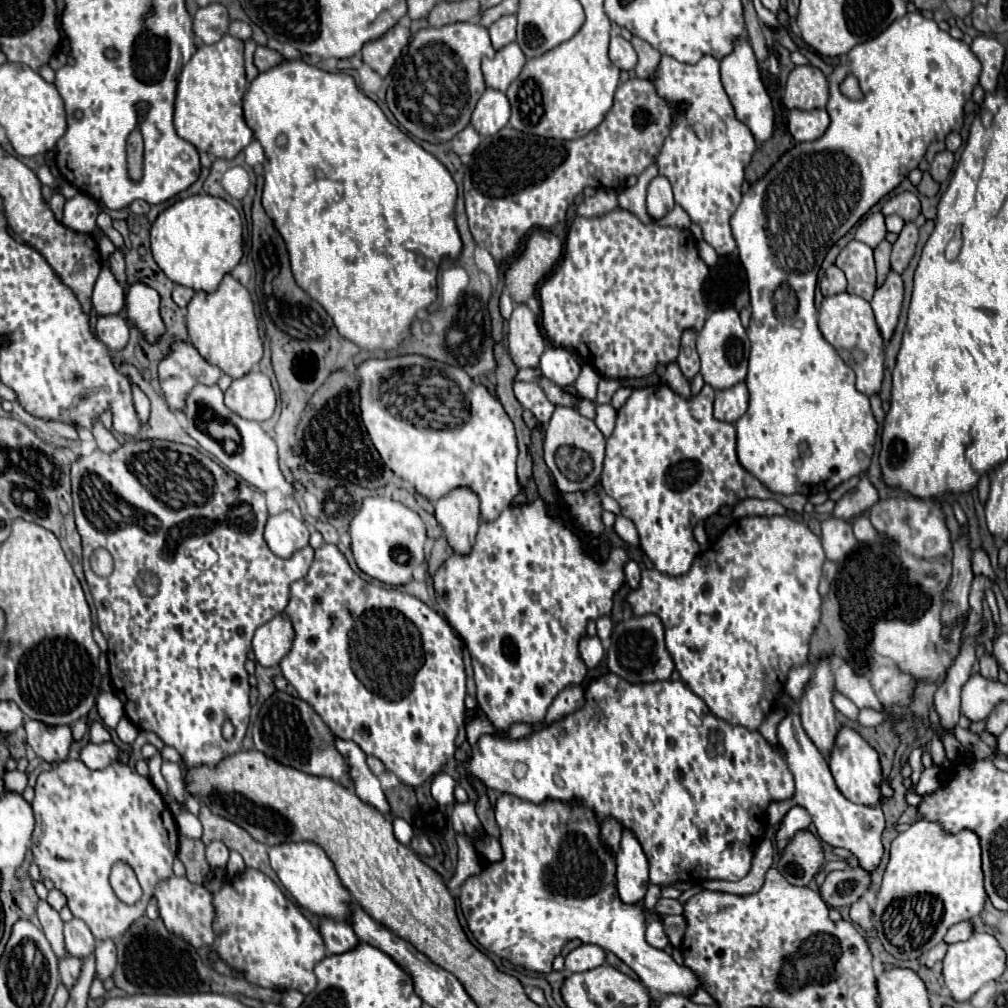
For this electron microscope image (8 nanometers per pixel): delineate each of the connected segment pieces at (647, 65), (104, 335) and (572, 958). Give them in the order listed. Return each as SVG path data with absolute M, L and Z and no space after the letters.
M632 38L632 46L638 54L638 64L636 64L636 76L638 78L650 78L660 62L660 52L656 48L652 48L648 42L644 42L642 38Z
M118 314L116 316L98 316L96 330L98 330L98 338L106 344L110 354L126 348L130 330L122 316L118 316Z
M582 944L580 948L572 950L566 956L566 970L568 972L586 972L606 964L606 952L594 944Z

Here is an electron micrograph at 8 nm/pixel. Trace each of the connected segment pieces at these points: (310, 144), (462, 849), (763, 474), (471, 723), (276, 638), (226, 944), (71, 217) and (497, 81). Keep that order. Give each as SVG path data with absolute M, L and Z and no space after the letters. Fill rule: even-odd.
M302 60L282 62L276 68L260 72L244 96L244 118L246 118L246 124L254 130L256 140L262 144L262 148L266 152L262 206L286 242L296 284L308 296L312 296L318 304L322 304L322 308L332 316L334 326L338 328L340 336L354 342L358 348L362 348L362 350L394 350L394 348L398 348L404 340L410 338L410 334L412 334L410 328L412 328L412 322L416 320L416 314L420 310L426 310L436 300L436 278L438 278L438 268L440 268L442 260L444 258L456 260L462 252L462 240L460 240L460 234L458 234L458 228L454 222L456 182L452 180L446 166L442 166L442 162L438 162L430 152L426 152L422 146L418 146L414 140L410 140L398 126L394 126L384 116L384 112L378 108L378 104L358 90L352 76L324 72L324 70L310 66ZM278 134L288 136L288 144L282 148L274 144L274 138Z
M458 834L456 842L458 842L458 868L456 868L454 876L448 880L450 890L458 888L468 876L482 870L478 858L476 858L476 848L474 848L472 838L466 836L466 834Z
M906 14L904 18L896 20L894 24L890 24L880 36L862 42L858 46L854 46L848 52L848 62L846 62L846 74L832 74L828 78L830 82L830 98L828 98L828 114L830 114L830 126L824 132L824 136L820 136L814 142L802 142L798 146L794 146L792 150L788 150L786 154L780 156L780 160L766 172L764 178L760 178L756 184L752 184L748 188L748 192L742 196L742 202L738 206L738 210L732 214L730 218L730 226L732 226L732 234L734 240L738 244L740 250L740 260L742 266L746 270L748 276L748 288L750 288L750 300L752 300L752 318L750 326L748 326L748 338L750 338L750 362L748 362L748 376L746 376L746 386L750 392L750 406L746 410L746 414L736 422L736 432L738 432L738 444L736 444L736 452L738 452L738 460L740 464L752 474L756 476L766 488L770 488L772 492L778 494L804 494L804 496L812 496L818 492L832 492L838 484L850 480L852 476L862 474L864 470L868 470L872 454L874 454L874 444L876 444L876 432L878 432L878 424L872 416L870 410L870 402L868 396L858 392L854 388L854 372L850 366L846 366L846 362L842 362L842 358L838 356L838 352L824 340L824 336L818 330L818 314L815 307L815 290L816 278L818 278L818 270L820 264L826 256L826 252L880 200L884 198L888 192L892 192L906 176L910 170L918 168L920 160L926 154L926 148L930 146L930 142L934 140L944 140L948 132L952 130L960 130L962 128L962 116L964 116L964 104L966 100L970 100L974 86L978 84L978 76L980 76L980 62L978 58L972 54L970 46L966 46L962 40L952 38L948 32L940 30L936 26L934 20L928 20L920 14ZM844 76L856 76L862 88L864 98L862 100L850 100L840 92L840 82L844 80ZM782 284L790 284L794 286L794 290L798 292L798 314L786 322L778 320L774 316L774 306L772 306L772 292Z
M480 712L478 718L472 718L466 722L466 738L470 744L474 744L478 740L478 736L482 734L494 734L494 726L486 720L486 716Z
M276 614L270 622L262 624L252 640L252 650L256 662L262 666L278 666L278 662L290 652L290 642L294 640L294 628L286 614Z
M246 868L242 876L236 876L228 880L214 896L216 906L216 920L214 930L218 934L216 938L216 950L220 958L238 968L244 970L246 980L264 988L278 988L278 990L300 990L302 994L310 994L316 986L314 966L326 956L326 946L318 930L306 920L306 916L300 912L300 908L290 902L282 890L260 870Z
M76 194L74 198L66 200L62 224L76 232L90 234L96 230L96 216L98 216L98 202L88 194Z
M516 42L504 46L502 50L496 52L492 60L490 58L482 60L482 72L484 72L486 86L506 92L510 82L514 82L514 78L518 78L518 74L522 72L524 64L526 64L526 56L522 54Z

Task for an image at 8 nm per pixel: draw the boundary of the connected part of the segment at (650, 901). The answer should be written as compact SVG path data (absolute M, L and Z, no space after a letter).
M650 885L646 892L646 898L644 898L644 906L648 908L648 910L652 910L654 908L654 904L656 904L656 900L661 898L662 887L659 885Z

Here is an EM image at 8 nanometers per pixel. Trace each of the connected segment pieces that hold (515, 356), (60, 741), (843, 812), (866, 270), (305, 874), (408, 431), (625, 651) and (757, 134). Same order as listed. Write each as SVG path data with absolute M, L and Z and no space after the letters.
M516 304L508 320L510 356L516 368L538 368L546 340L538 330L538 318L526 304Z
M28 720L26 728L26 742L32 750L48 764L64 762L70 752L72 744L72 730L68 726L46 726L36 720Z
M786 690L780 694L776 708L786 710L786 716L778 722L776 734L778 734L778 746L784 752L786 766L794 776L796 792L790 800L770 802L770 806L766 810L768 824L778 826L778 822L782 820L786 810L790 810L790 806L802 806L810 812L820 838L826 838L826 842L830 846L842 846L842 848L850 850L858 858L860 868L866 870L868 874L874 874L874 870L878 868L878 864L882 860L882 854L884 854L884 846L880 842L880 836L884 832L882 808L860 806L860 804L854 804L854 802L850 802L842 796L842 792L834 784L834 778L830 774L830 768L826 764L824 754L814 746L814 742L810 742L810 736L806 734L806 730L802 730L800 714L796 710L796 700Z
M852 240L848 242L836 258L836 266L846 274L848 292L856 294L864 300L872 300L876 290L876 266L874 266L874 250L864 242Z
M284 842L268 848L270 866L278 874L284 888L294 896L294 900L318 916L330 916L336 920L346 920L350 916L350 892L342 886L336 876L334 864L326 852L312 842Z
M396 356L384 360L366 360L356 368L360 414L366 432L380 452L384 464L402 480L412 482L418 494L438 500L456 486L470 486L480 496L480 514L486 520L498 518L498 514L522 492L522 484L516 474L516 432L514 424L504 412L502 404L488 396L484 386L474 386L472 378L456 366L436 362L424 356Z
M656 614L630 616L616 624L612 632L612 646L606 652L606 664L612 674L618 674L626 682L642 684L656 680L670 680L674 672L674 660L664 644L664 626Z
M738 36L734 40L732 54L728 54L720 60L720 74L722 74L722 86L724 86L732 106L736 110L738 120L744 122L752 130L752 134L758 142L768 140L772 136L772 128L774 128L774 110L772 110L770 96L768 96L768 92L762 84L762 78L760 78L758 60L756 60L746 36Z

